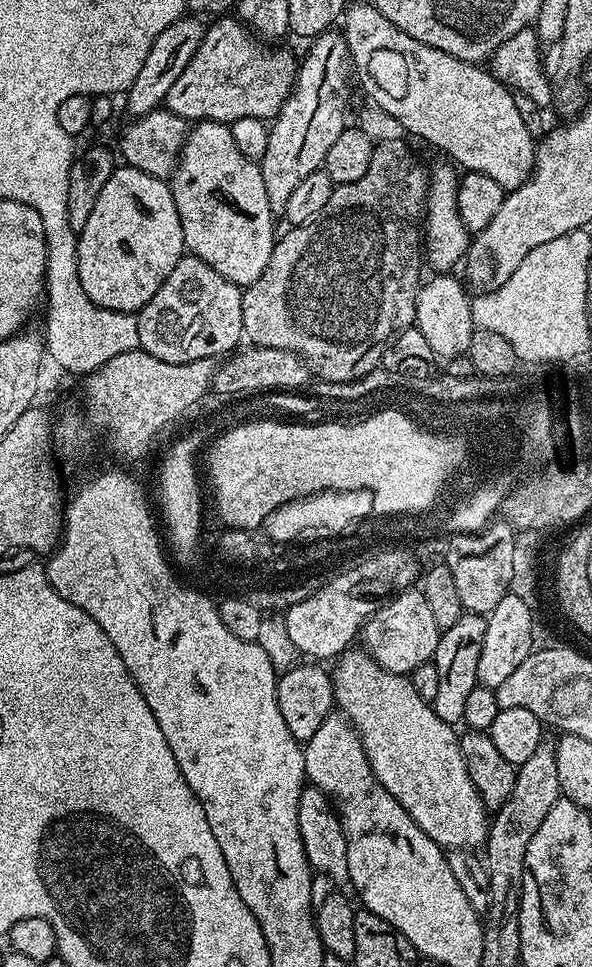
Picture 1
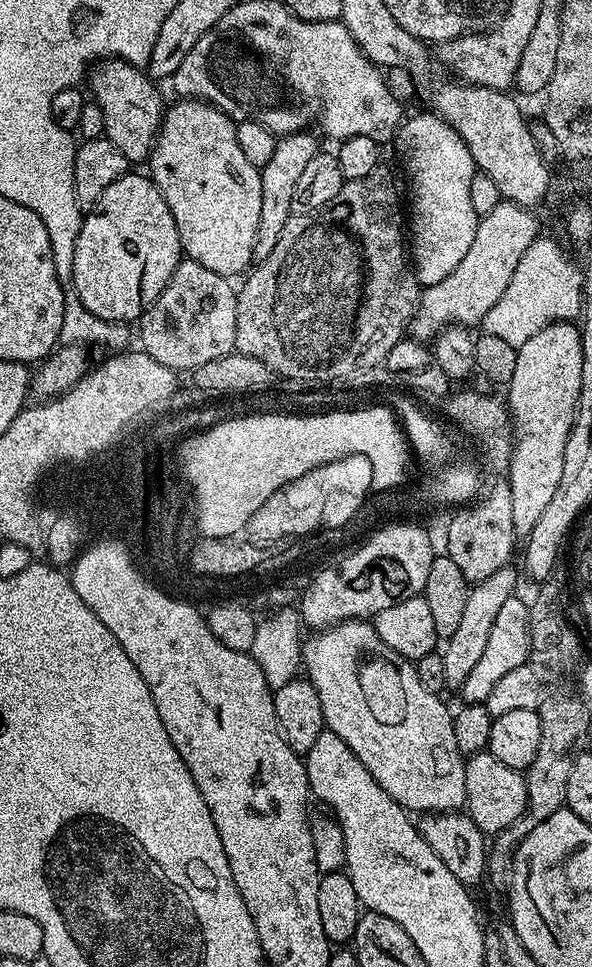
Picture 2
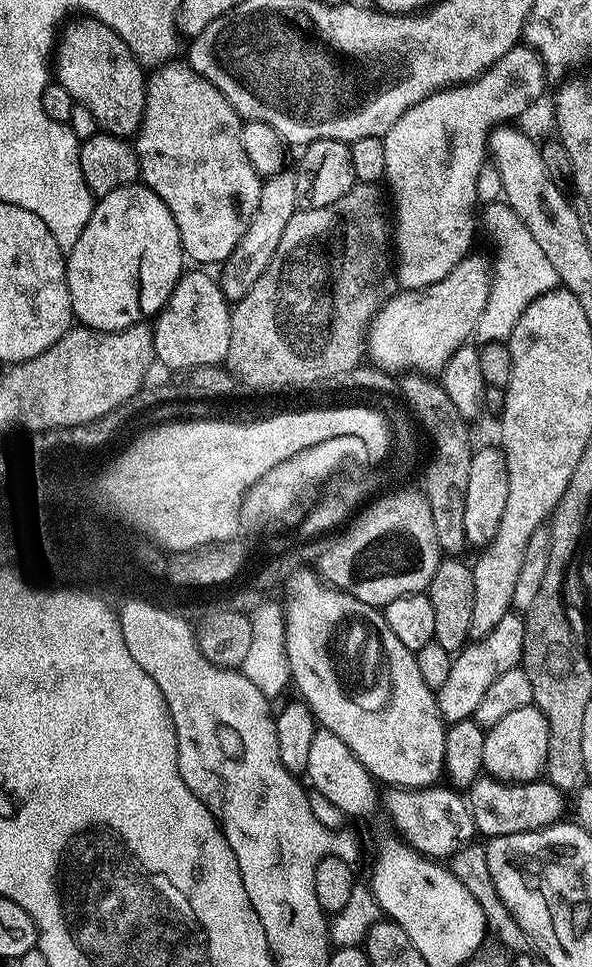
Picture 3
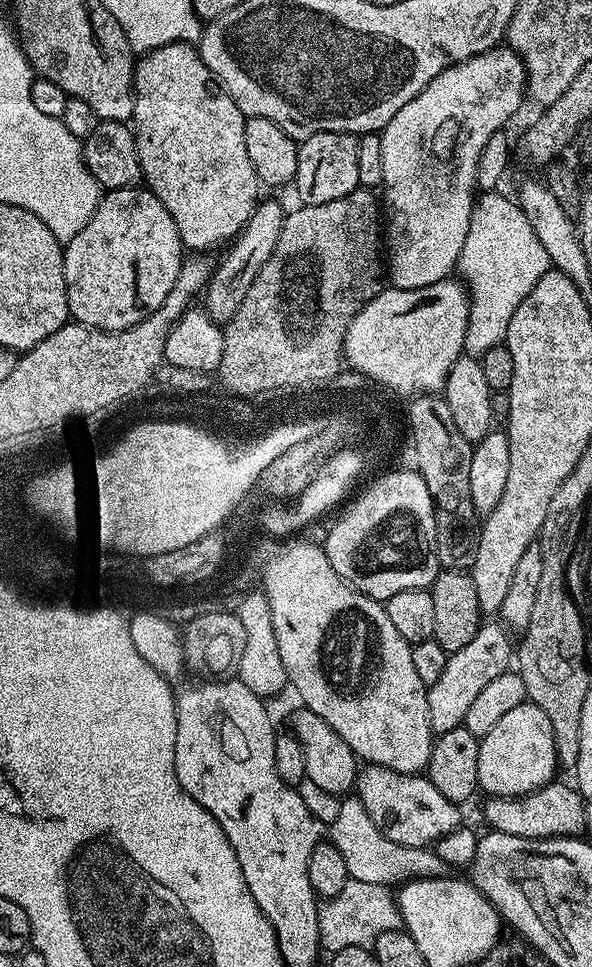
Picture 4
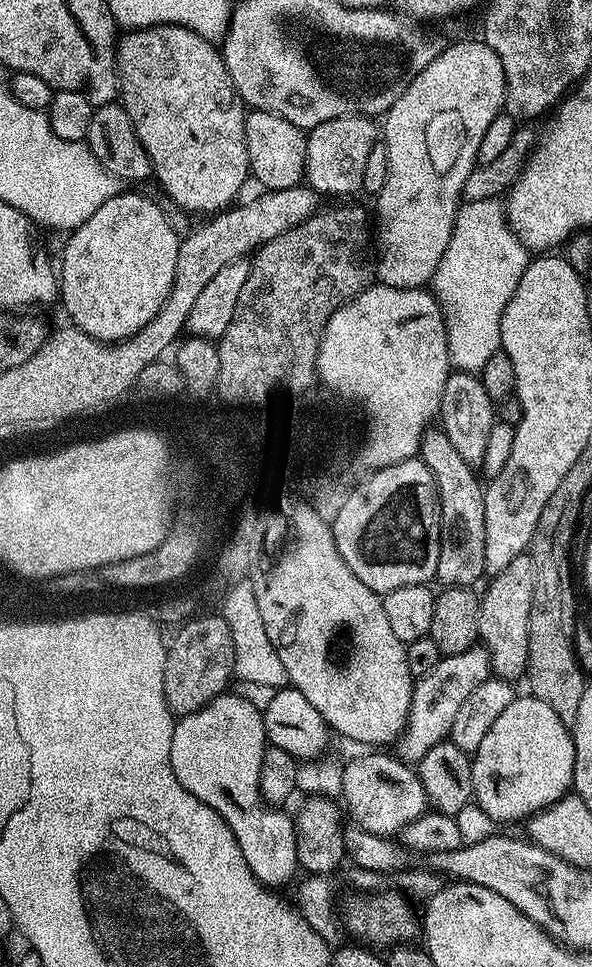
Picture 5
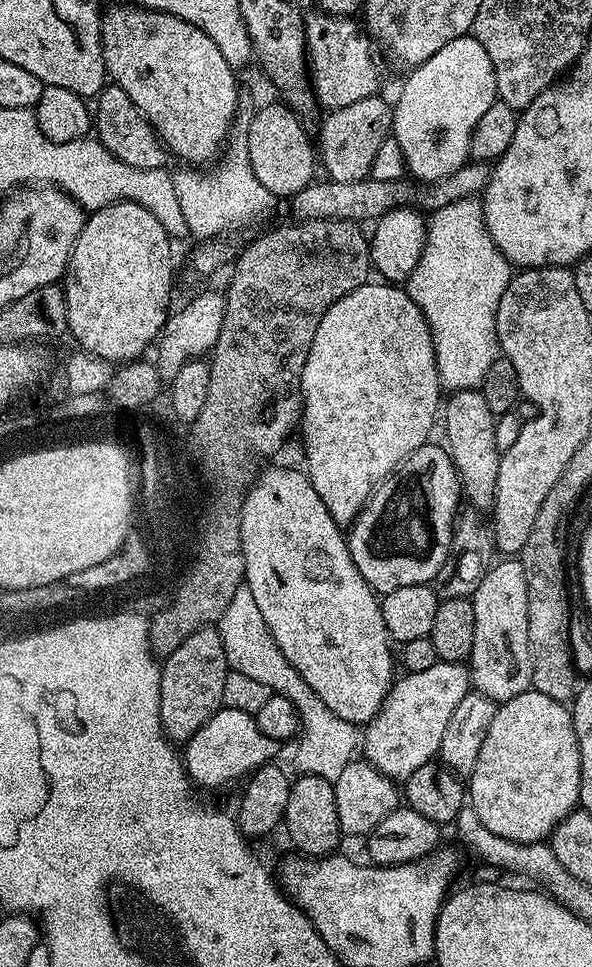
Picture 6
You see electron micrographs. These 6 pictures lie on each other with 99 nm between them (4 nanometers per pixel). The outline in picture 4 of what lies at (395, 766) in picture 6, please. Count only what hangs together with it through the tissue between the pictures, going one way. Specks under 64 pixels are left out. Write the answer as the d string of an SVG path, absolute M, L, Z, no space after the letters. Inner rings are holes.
M481 623L478 634L470 638L462 650L451 653L446 662L446 670L438 677L438 682L427 685L428 701L430 702L430 726L433 733L439 734L446 730L454 730L463 725L466 710L474 703L474 698L498 674L509 671L514 660L514 640L511 640L509 629L503 623Z

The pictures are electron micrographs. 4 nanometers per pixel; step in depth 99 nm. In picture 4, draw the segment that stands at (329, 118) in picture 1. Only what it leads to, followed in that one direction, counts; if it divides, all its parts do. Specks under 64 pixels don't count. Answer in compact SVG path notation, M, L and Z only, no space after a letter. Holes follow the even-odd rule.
M261 199L244 227L240 229L239 236L231 241L232 249L221 258L217 268L215 265L214 271L208 277L208 286L203 293L202 304L210 319L217 324L221 326L227 324L230 318L234 318L238 306L242 306L242 298L246 298L254 278L258 278L258 270L266 266L266 258L270 258L274 246L278 246L285 215L286 208L283 208L278 201Z

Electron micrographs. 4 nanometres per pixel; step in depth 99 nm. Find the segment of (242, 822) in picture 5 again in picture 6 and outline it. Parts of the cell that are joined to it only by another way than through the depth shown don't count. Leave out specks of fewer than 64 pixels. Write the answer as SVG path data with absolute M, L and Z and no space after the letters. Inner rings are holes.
M235 706L221 707L211 718L198 730L196 734L186 741L182 748L182 763L188 774L188 779L193 785L201 784L204 788L224 788L235 780L243 781L253 770L261 764L269 763L270 758L276 752L277 741L268 736L262 730L258 730L258 722L255 715L244 713Z

